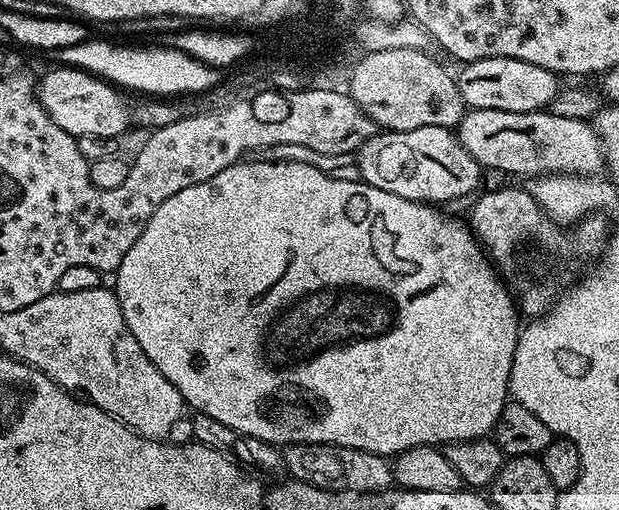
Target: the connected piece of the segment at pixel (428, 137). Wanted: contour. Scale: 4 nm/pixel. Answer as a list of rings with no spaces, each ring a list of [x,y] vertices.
[[[448,126],[375,132],[355,151],[356,158],[360,181],[412,202],[445,204],[441,202],[465,198],[483,175],[483,167]]]

